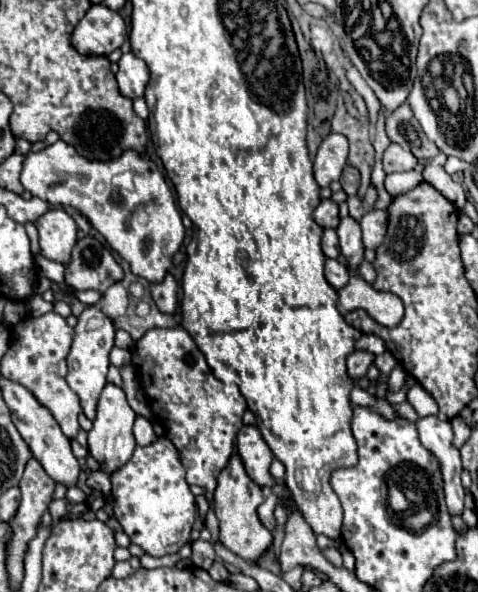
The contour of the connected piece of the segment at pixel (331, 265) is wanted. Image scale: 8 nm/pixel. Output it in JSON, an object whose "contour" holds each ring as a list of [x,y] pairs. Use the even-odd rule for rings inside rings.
{"contour":[[[328,258],[326,260],[326,280],[338,290],[348,282],[348,270],[344,264],[340,264],[338,260]]]}

